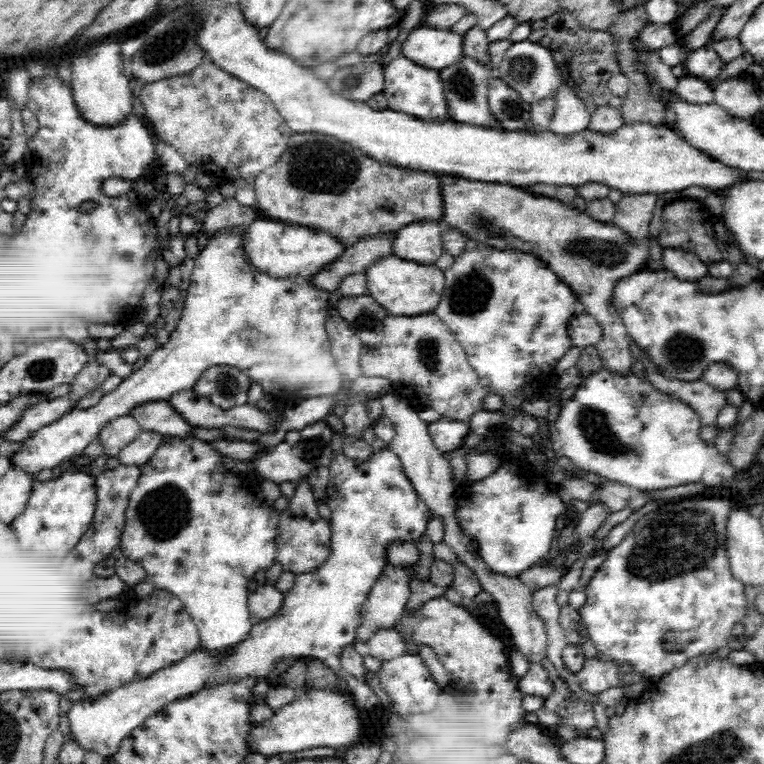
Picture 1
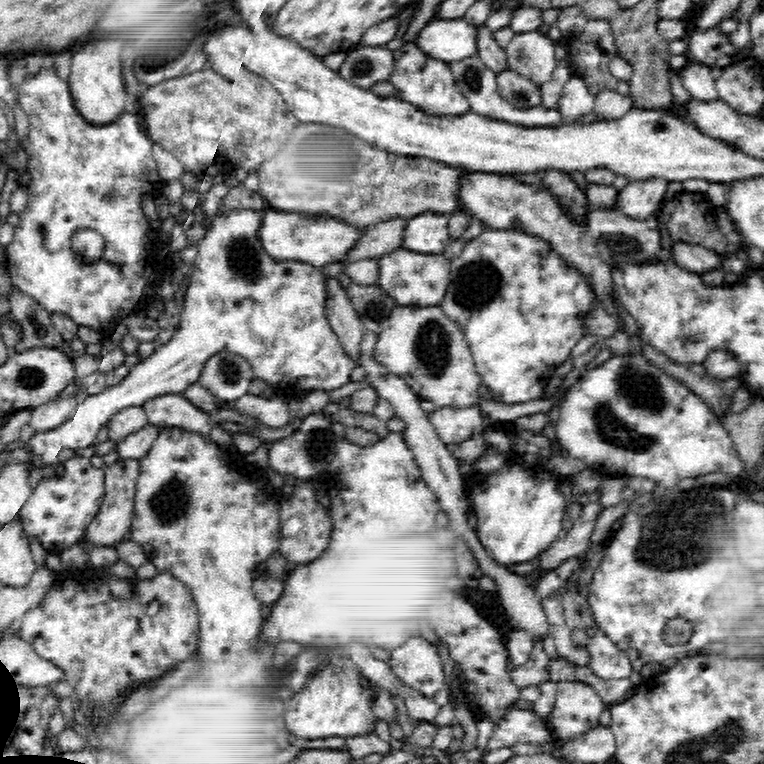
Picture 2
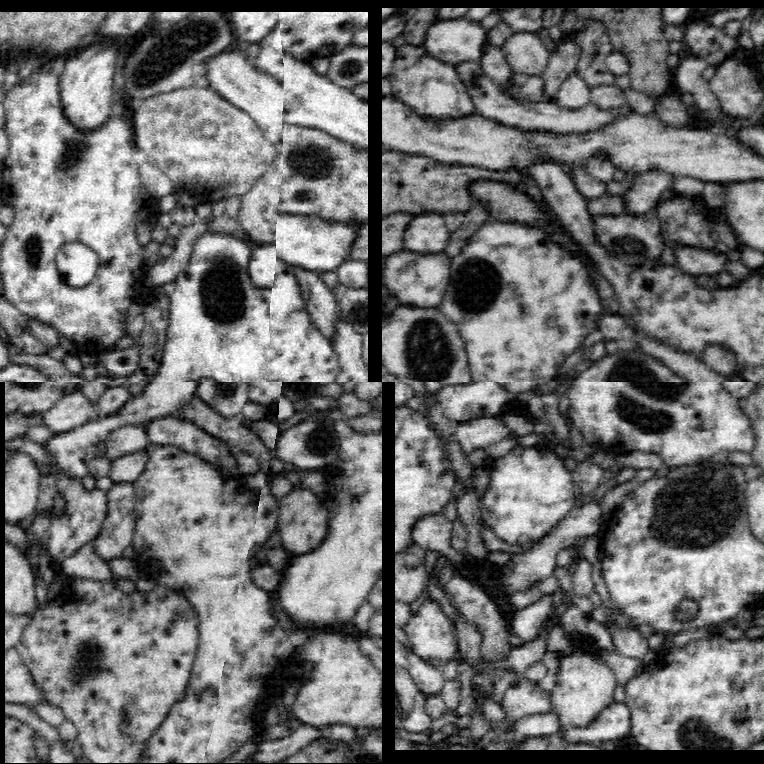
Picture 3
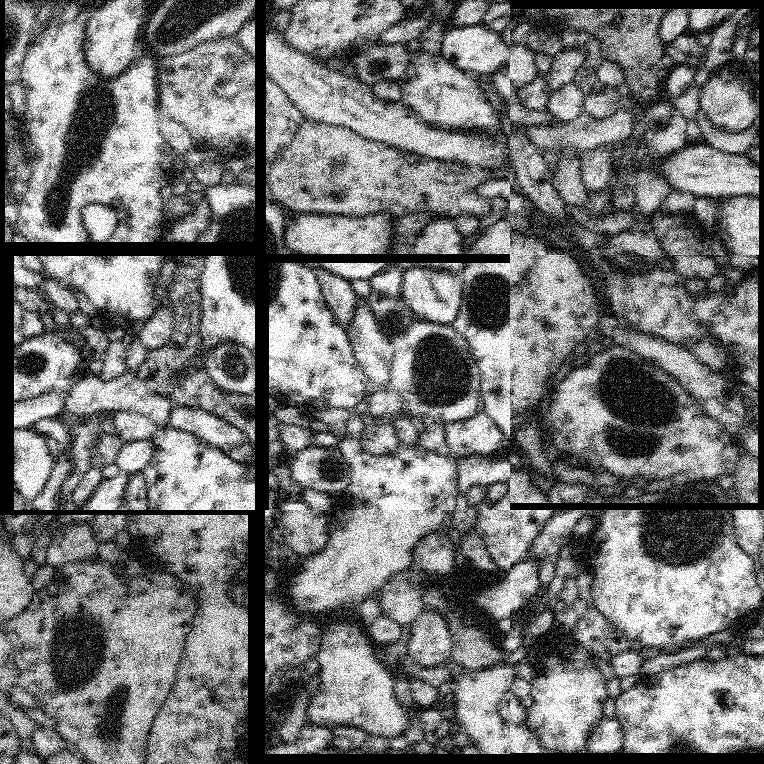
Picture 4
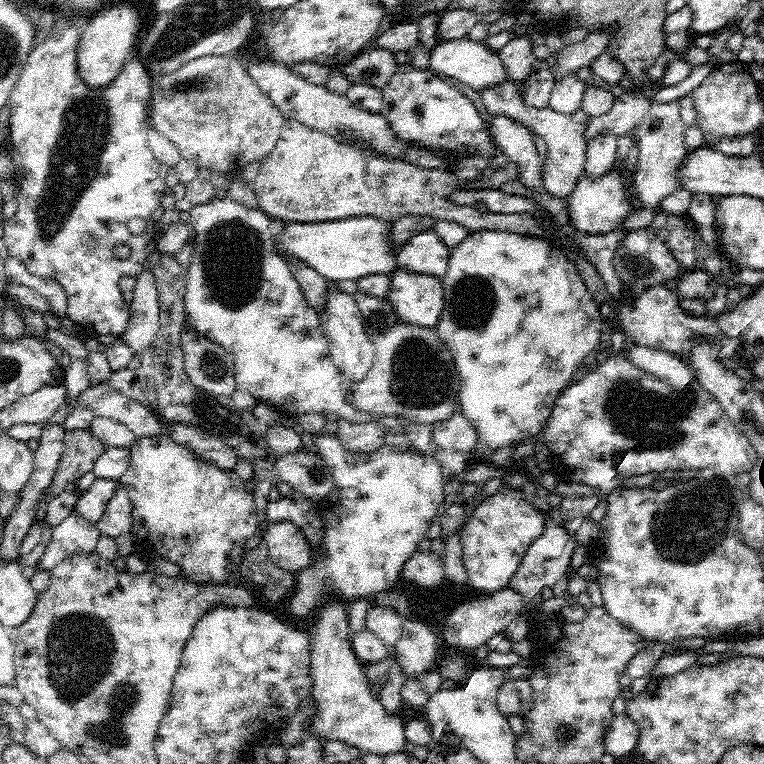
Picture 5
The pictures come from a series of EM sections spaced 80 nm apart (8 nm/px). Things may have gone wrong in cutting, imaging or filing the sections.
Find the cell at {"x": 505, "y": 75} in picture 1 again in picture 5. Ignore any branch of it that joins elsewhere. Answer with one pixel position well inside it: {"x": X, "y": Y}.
{"x": 517, "y": 56}

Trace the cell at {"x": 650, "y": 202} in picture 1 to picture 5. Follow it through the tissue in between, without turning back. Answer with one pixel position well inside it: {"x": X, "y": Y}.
{"x": 661, "y": 135}

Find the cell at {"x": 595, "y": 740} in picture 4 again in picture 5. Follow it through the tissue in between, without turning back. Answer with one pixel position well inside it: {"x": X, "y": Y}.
{"x": 621, "y": 739}

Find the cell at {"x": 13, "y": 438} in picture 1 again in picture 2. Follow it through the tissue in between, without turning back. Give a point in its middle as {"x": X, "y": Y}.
{"x": 55, "y": 414}

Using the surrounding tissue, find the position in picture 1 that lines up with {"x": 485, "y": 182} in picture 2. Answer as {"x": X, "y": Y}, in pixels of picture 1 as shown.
{"x": 481, "y": 191}

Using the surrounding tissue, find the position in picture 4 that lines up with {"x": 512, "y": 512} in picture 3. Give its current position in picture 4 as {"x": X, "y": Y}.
{"x": 507, "y": 532}

